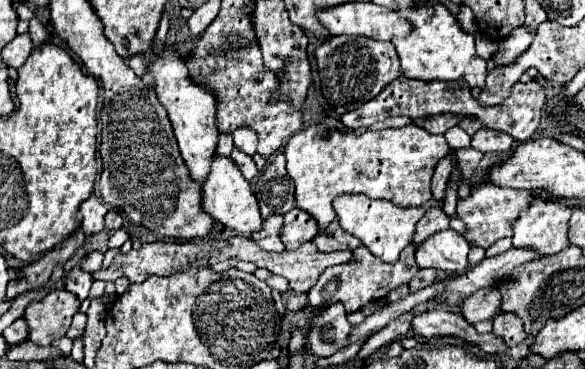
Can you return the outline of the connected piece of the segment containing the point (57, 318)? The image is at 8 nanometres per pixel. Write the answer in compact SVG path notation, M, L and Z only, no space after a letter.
M55 289L47 293L41 301L29 303L25 309L25 319L29 325L29 339L37 345L49 345L55 339L61 339L69 325L71 317L79 311L79 299L67 289Z

